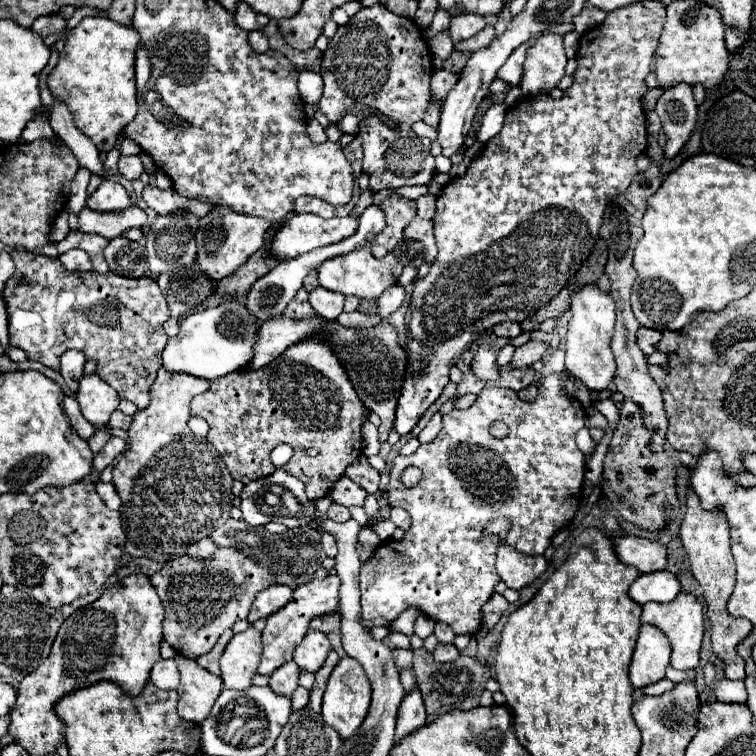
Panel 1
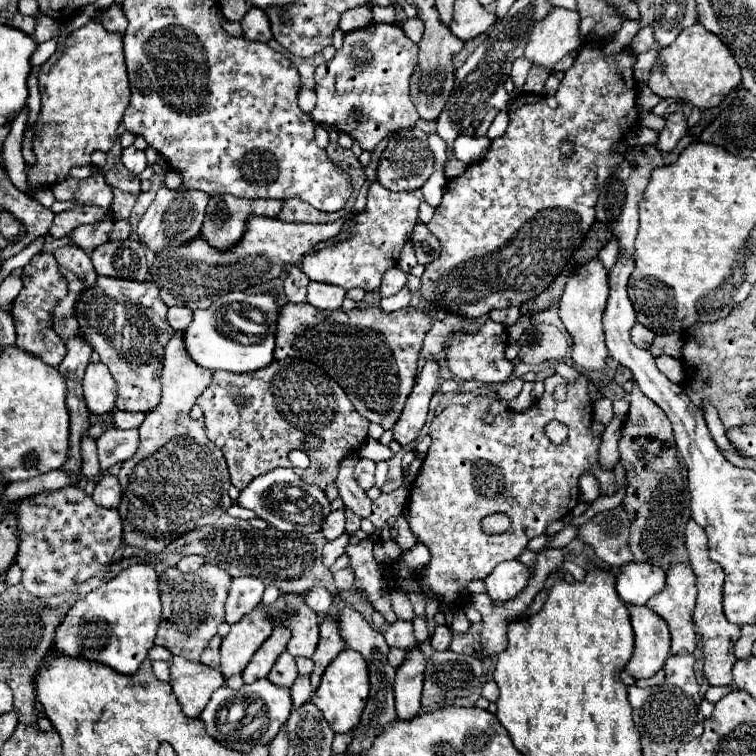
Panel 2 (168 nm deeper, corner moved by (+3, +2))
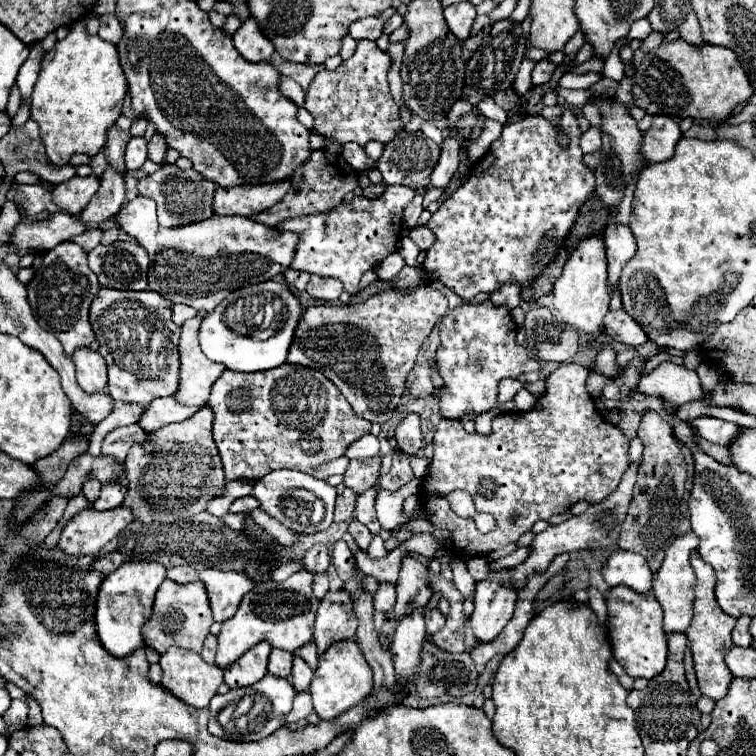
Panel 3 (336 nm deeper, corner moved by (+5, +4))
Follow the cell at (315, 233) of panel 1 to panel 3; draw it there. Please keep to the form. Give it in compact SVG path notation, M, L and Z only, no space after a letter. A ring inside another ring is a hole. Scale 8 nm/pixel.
M147 196L127 202L117 222L149 252L149 288L173 304L187 304L199 312L211 312L233 290L267 282L281 274L289 268L299 244L295 232L283 232L239 214L213 216L183 228L163 228L157 224L155 202Z

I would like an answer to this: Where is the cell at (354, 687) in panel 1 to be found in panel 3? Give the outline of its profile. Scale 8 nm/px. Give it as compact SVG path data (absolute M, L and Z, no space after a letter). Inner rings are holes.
M343 640L339 644L333 644L321 658L319 668L315 670L315 676L311 680L311 698L313 708L319 714L321 720L335 720L349 708L363 702L373 690L373 672L367 660L363 658L359 646L355 640Z

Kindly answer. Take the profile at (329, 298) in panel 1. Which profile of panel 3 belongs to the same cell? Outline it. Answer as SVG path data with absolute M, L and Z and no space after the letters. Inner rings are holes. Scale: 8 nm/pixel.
M311 276L309 284L307 284L307 294L317 298L317 300L325 300L325 302L335 302L339 300L341 292L343 292L343 284L335 278L323 278L323 276Z

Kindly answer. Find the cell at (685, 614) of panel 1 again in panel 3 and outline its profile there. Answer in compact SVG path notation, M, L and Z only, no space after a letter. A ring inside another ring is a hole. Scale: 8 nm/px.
M693 532L677 538L667 554L665 554L665 560L661 564L661 568L657 570L655 574L655 580L653 580L653 596L659 600L663 612L665 612L665 618L663 618L663 628L665 628L665 634L675 634L675 632L685 632L691 624L691 618L693 618L693 598L695 598L695 592L693 592L693 586L695 586L695 572L689 564L689 554L691 550L697 548L697 536Z

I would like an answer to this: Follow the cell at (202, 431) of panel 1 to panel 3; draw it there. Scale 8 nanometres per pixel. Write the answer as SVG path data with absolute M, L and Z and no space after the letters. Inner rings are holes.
M173 396L157 398L145 408L145 412L139 420L139 426L145 432L151 432L151 430L158 430L166 424L190 418L191 414L195 414L198 410L198 407L177 402Z

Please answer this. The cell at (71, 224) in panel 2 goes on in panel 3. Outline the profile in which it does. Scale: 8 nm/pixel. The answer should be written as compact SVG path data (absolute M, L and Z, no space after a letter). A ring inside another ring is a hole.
M55 212L47 220L39 222L19 222L15 232L11 234L11 242L15 248L35 248L35 250L51 250L59 242L71 240L75 234L85 232L83 222L67 212Z

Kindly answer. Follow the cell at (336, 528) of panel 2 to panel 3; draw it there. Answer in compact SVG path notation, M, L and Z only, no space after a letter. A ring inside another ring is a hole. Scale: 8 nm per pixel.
M345 488L339 496L337 496L337 502L335 502L335 522L345 522L351 518L353 514L353 504L355 504L355 492L351 492L349 488Z

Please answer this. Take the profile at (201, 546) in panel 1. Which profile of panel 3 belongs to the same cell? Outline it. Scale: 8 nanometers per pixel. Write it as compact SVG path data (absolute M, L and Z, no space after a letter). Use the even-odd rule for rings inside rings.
M183 564L183 566L177 566L177 568L167 570L167 576L169 576L171 580L175 580L175 582L185 584L185 582L191 582L191 580L197 578L197 570L191 568L189 564Z

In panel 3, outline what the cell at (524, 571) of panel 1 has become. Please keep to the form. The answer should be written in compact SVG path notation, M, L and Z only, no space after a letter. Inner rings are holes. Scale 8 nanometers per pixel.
M501 568L489 578L477 582L475 610L469 624L479 642L493 640L513 616L517 590L513 588L509 570L511 568Z

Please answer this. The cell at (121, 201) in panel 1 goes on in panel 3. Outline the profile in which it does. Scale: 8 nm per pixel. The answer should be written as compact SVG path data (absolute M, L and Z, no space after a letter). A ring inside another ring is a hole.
M95 174L85 176L85 178L73 176L67 182L61 182L51 190L51 200L61 210L79 216L81 210L91 202L97 190L99 190L99 178Z

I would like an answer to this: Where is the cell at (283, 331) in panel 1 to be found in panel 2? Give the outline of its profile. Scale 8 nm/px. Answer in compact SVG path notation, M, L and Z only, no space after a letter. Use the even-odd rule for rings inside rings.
M285 304L277 322L277 348L275 358L301 358L321 366L349 396L355 410L365 416L369 422L381 424L385 430L391 430L399 420L399 414L407 402L407 394L415 386L417 358L423 346L425 334L431 330L433 318L419 308L403 308L397 312L385 312L381 306L371 308L353 308L353 310L317 310L315 306L303 304Z

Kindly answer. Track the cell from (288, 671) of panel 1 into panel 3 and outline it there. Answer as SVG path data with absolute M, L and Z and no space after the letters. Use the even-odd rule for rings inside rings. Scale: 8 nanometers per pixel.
M273 650L269 656L269 674L279 676L279 678L289 678L291 676L291 664L293 664L291 652Z

